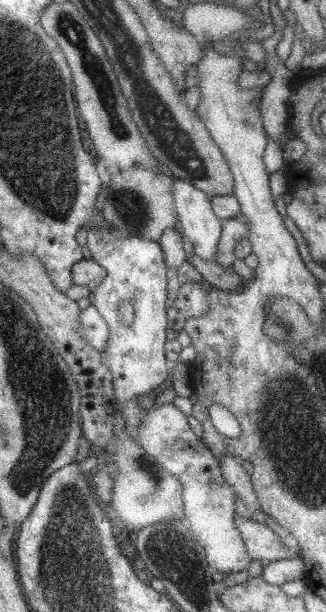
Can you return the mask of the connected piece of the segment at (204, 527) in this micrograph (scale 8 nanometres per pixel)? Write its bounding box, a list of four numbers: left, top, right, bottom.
[135,403,252,572]

